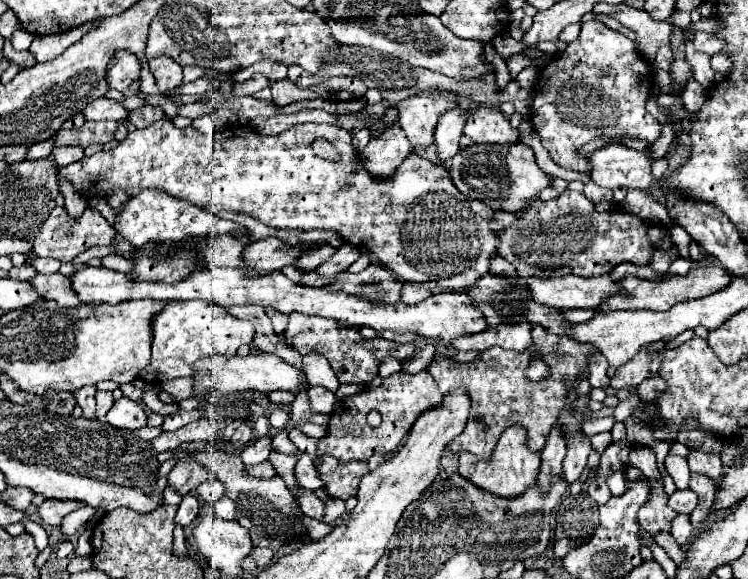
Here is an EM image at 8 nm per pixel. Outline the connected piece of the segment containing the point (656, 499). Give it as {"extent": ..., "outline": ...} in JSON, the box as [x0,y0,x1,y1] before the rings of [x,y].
{"extent":[639,480,677,536],"outline":[[[649,480],[649,484],[651,496],[649,502],[645,502],[645,506],[639,510],[639,524],[651,536],[671,534],[671,522],[677,518],[677,514],[667,506],[667,494],[663,490],[663,484],[655,480]]]}

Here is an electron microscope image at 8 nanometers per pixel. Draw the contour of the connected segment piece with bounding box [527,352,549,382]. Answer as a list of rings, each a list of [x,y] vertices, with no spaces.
[[[533,352],[533,362],[531,362],[531,366],[529,366],[529,370],[527,370],[527,378],[529,380],[543,380],[543,378],[547,378],[549,376],[549,368],[537,358],[537,354]]]

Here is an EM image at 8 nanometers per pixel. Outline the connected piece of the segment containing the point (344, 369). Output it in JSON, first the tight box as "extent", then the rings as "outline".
{"extent":[283,312,417,384],"outline":[[[297,312],[289,314],[289,324],[287,324],[283,336],[285,336],[287,344],[291,344],[293,348],[299,350],[299,354],[309,354],[309,352],[313,352],[313,348],[317,352],[321,352],[329,360],[331,368],[335,370],[337,380],[353,382],[353,384],[369,384],[375,378],[379,364],[387,356],[393,356],[393,358],[405,362],[405,360],[411,360],[417,352],[415,342],[399,344],[395,340],[385,340],[381,336],[369,340],[365,340],[365,338],[353,340],[357,336],[357,332],[351,332],[347,328],[337,328],[335,320],[325,320],[321,316],[305,316],[305,314],[297,314]]]}

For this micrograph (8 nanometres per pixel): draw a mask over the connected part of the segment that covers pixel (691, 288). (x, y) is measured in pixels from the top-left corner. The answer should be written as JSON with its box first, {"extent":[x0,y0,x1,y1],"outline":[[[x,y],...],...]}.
{"extent":[595,264,729,314],"outline":[[[709,264],[709,266],[695,266],[693,270],[689,270],[687,276],[669,276],[661,282],[653,282],[653,280],[641,280],[637,276],[625,276],[623,280],[617,282],[617,292],[609,294],[607,298],[603,298],[603,302],[597,306],[595,314],[605,314],[609,310],[619,310],[619,308],[647,308],[647,310],[669,310],[673,304],[683,302],[683,300],[693,300],[693,298],[701,298],[701,296],[709,296],[721,288],[725,288],[729,284],[729,272],[725,272],[721,266],[717,264]]]}

